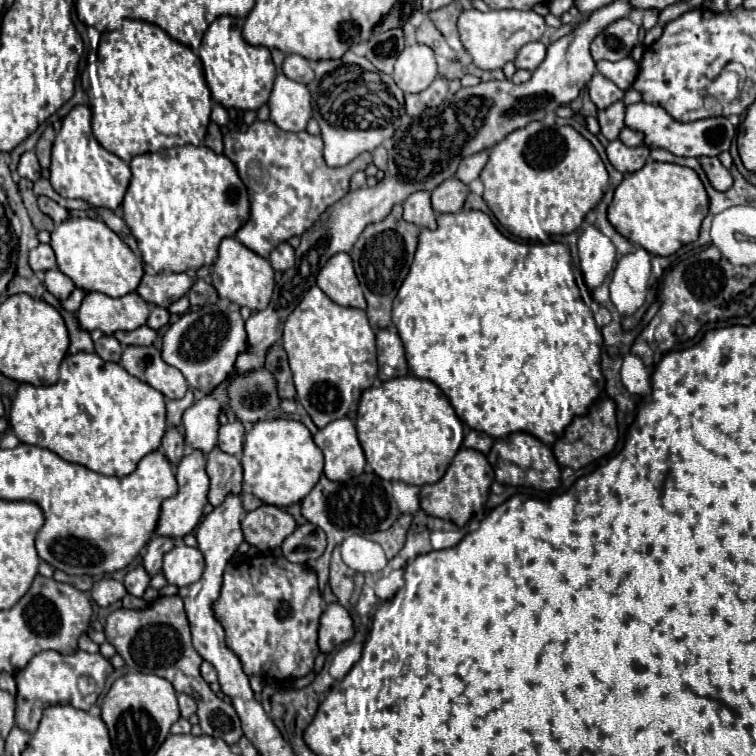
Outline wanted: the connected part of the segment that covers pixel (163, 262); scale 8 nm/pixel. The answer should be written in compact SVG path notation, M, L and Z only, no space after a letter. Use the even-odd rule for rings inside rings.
M182 146L154 154L140 154L132 158L130 170L132 180L122 202L122 218L138 240L144 262L156 272L194 272L202 266L212 266L218 256L220 242L234 236L248 222L250 196L246 184L238 176L232 160L206 146Z

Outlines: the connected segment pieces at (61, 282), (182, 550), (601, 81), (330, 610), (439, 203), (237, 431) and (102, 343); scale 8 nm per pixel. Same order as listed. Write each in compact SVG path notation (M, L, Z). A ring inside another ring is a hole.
M48 270L46 274L44 274L44 286L46 286L46 290L50 292L50 294L54 294L58 300L64 300L64 298L68 298L70 296L70 292L76 288L74 286L74 282L66 276L66 274L62 274L60 270Z
M178 542L176 548L164 554L162 572L168 584L178 588L196 582L204 572L204 558L198 548L190 548L184 542Z
M596 72L592 76L592 80L588 84L588 92L590 92L592 102L598 108L606 108L606 106L610 106L612 102L616 102L616 100L620 100L624 96L624 92L612 80L602 76L600 72Z
M330 604L320 618L318 646L322 654L330 654L336 646L348 642L354 636L354 624L346 608L340 604Z
M450 178L450 180L444 180L438 188L434 188L430 196L432 196L432 208L436 214L460 212L468 196L468 186L462 184L458 178Z
M238 420L220 426L220 432L218 432L218 448L222 452L232 454L232 456L240 456L242 454L244 434L246 434L244 424L238 422Z
M102 336L94 346L96 346L96 354L98 354L102 360L120 362L122 346L120 346L120 342L118 342L114 336Z

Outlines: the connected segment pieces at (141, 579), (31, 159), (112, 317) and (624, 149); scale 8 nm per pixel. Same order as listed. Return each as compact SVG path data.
M142 566L130 570L126 576L124 576L124 588L128 590L128 594L132 596L142 596L144 590L148 588L148 582L150 582L150 576L146 574L146 570Z
M24 152L22 158L20 158L20 164L18 164L18 174L22 178L28 178L32 182L36 182L40 178L40 164L38 164L38 158L34 152Z
M88 292L82 306L74 312L80 330L102 330L104 334L136 330L138 326L146 324L148 314L150 306L136 292L122 298L110 298L102 292Z
M612 140L612 142L606 146L606 156L608 156L610 164L612 164L618 172L622 172L622 174L640 170L640 168L646 164L648 154L650 154L650 150L648 150L646 146L628 148L628 146L624 146L620 140Z

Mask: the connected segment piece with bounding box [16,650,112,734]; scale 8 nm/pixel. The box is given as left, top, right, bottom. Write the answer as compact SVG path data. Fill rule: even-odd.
M78 650L76 654L62 656L58 652L40 652L36 654L28 666L16 674L16 684L18 684L18 696L16 696L16 726L24 728L28 734L36 732L36 724L40 724L40 716L46 706L52 704L72 704L74 708L80 710L90 710L90 706L96 702L98 694L104 688L106 676L112 672L112 666L106 658L100 654L88 654ZM80 676L90 676L96 682L94 694L82 694L78 690L78 678Z

